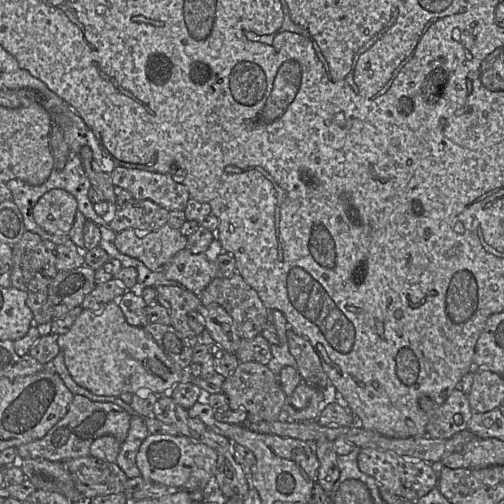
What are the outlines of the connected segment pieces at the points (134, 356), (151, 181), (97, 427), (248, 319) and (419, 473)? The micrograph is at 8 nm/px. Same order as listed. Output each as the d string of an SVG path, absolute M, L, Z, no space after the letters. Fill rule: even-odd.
M111 301L100 309L83 309L70 330L58 336L58 345L64 354L65 364L74 381L98 396L120 397L122 393L136 394L142 389L159 395L171 390L180 382L195 384L207 394L218 394L222 392L222 386L226 380L218 373L208 379L194 377L190 373L189 366L182 370L166 356L143 327L132 326L126 321L118 301Z
M116 166L110 173L110 178L116 187L130 192L135 200L151 200L168 211L184 211L191 198L188 188L182 183L175 182L169 173L161 174Z
M74 395L66 415L60 419L41 439L17 447L19 459L43 458L63 462L90 455L90 446L101 436L114 436L121 444L125 441L131 416L120 406L110 402L94 402Z
M239 273L215 278L198 298L203 305L222 306L234 320L241 339L256 337L270 322L271 311Z
M366 447L361 448L357 462L362 472L373 477L378 485L384 486L403 500L417 501L434 487L437 487L438 479L431 466L432 463L419 458Z

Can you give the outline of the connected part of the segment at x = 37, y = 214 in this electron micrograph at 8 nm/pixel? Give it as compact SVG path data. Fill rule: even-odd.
M63 189L43 194L33 208L35 222L49 234L69 234L74 224L78 204L75 197Z

